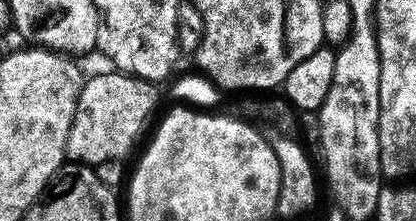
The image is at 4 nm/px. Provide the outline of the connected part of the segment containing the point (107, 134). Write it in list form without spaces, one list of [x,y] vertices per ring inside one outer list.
[[[108,69],[102,75],[93,75],[84,80],[79,93],[79,101],[75,109],[75,117],[71,121],[71,129],[67,137],[65,154],[70,160],[79,163],[96,165],[112,159],[124,160],[125,154],[137,143],[149,114],[157,107],[157,90],[154,84],[145,79],[137,79],[133,75],[123,75],[116,69]]]

